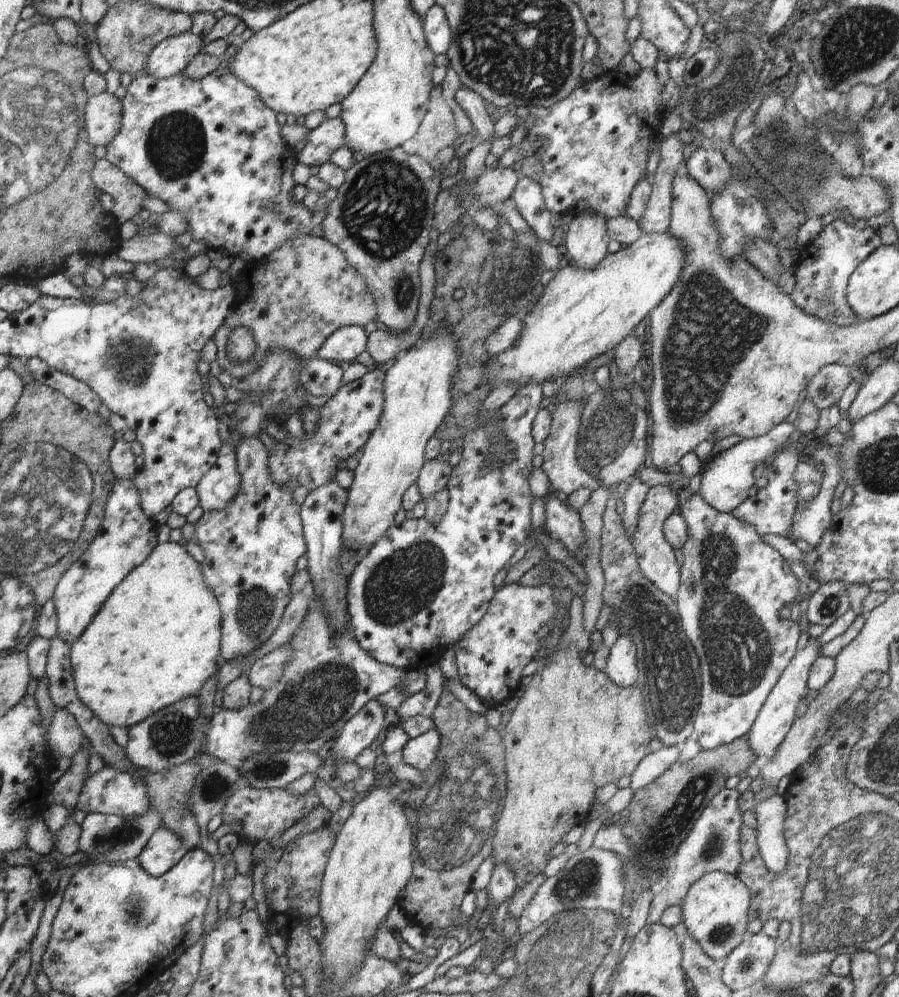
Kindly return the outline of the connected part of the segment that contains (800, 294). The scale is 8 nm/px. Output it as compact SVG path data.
M836 218L834 222L823 228L814 242L810 242L798 252L799 258L796 264L797 267L793 272L796 277L796 287L790 295L792 301L807 314L820 318L827 323L833 323L838 327L852 325L855 321L858 321L858 318L852 313L850 306L847 304L846 290L850 276L854 273L854 270L882 244L878 232L869 226L864 228L864 230L859 230L855 228L852 223L844 219Z

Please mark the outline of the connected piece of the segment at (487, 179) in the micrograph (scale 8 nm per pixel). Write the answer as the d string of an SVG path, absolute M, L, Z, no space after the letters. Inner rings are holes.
M500 167L492 170L485 168L485 172L468 188L473 195L478 196L481 203L495 206L496 203L511 199L512 192L519 180L518 172L511 167Z

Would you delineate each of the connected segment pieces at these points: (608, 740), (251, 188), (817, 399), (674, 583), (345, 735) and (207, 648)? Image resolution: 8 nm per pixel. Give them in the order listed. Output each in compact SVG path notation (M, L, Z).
M557 636L551 642L554 654L540 662L542 666L537 669L537 672L532 676L532 681L525 688L524 695L520 697L518 706L510 716L510 722L504 726L504 736L502 736L505 745L507 792L500 817L497 818L496 831L492 837L493 852L491 854L496 858L495 866L502 862L509 864L515 873L517 886L521 882L529 883L535 876L545 872L545 867L549 863L548 854L552 848L559 844L563 836L569 833L574 826L585 825L589 822L589 811L595 803L596 790L606 784L617 784L624 776L631 776L638 764L650 753L648 745L653 738L650 734L651 714L644 705L640 689L636 685L621 688L613 684L604 671L601 672L594 667L583 664L583 656L580 653L570 650L568 647L558 647L558 644L555 643Z
M222 64L215 72L199 80L191 80L184 77L183 72L170 79L156 79L150 77L142 70L133 78L126 90L126 96L121 100L122 123L117 136L106 146L107 154L105 160L110 162L115 168L124 172L128 179L138 184L147 196L157 197L164 200L172 210L184 212L187 216L188 226L185 233L190 233L193 240L203 240L208 244L208 248L219 250L233 258L240 258L242 261L258 261L268 254L277 250L291 239L299 235L313 234L315 229L323 222L325 216L324 206L315 206L312 210L306 208L302 203L292 200L295 182L293 181L293 171L297 165L297 151L288 152L289 146L280 136L281 128L277 124L277 115L267 108L257 93L244 85L243 81L237 80Z
M837 363L827 365L810 380L804 396L819 410L838 404L844 390L853 381L849 376L850 371L849 367Z
M659 485L650 487L647 498L640 508L637 530L632 534L632 542L638 558L639 568L645 578L661 592L676 599L681 584L681 568L675 558L674 548L665 540L664 522L679 509L678 493L673 487Z
M376 699L370 700L344 726L340 737L336 738L330 756L335 756L336 766L343 761L354 761L356 756L380 739L388 727L391 713Z
M174 539L166 543L158 543L154 551L144 560L144 563L134 568L116 586L110 597L104 602L100 611L92 618L84 633L69 646L69 662L73 671L76 695L80 701L104 724L130 728L146 720L152 714L175 704L181 699L196 695L203 688L206 680L213 676L217 665L216 660L221 650L221 611L216 598L204 583L201 564L197 563L187 552L185 546L178 544Z

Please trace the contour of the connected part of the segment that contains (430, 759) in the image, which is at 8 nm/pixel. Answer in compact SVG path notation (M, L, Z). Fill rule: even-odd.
M436 729L411 739L403 748L403 763L425 773L437 760L441 744L441 735Z

